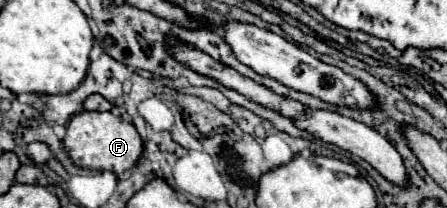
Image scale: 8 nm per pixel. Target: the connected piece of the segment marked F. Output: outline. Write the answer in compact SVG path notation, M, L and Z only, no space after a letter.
M80 112L72 116L72 120L66 126L66 136L62 142L70 160L78 168L110 170L114 174L130 170L144 150L142 138L136 132L136 128L130 122L114 116L112 112Z

